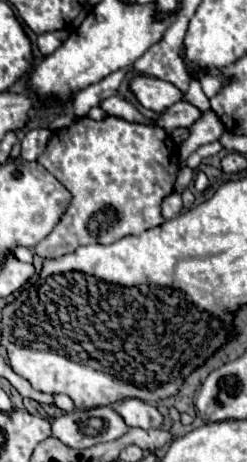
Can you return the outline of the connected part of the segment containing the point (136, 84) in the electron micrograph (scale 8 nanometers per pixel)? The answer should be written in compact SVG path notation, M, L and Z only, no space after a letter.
M141 74L129 80L129 92L135 94L143 108L153 112L161 112L183 98L183 94L171 82L149 80L147 76Z

